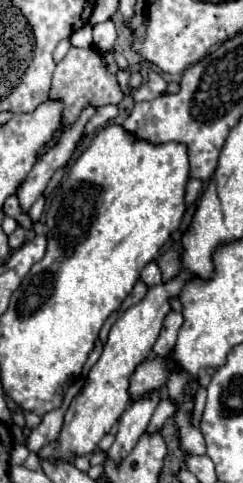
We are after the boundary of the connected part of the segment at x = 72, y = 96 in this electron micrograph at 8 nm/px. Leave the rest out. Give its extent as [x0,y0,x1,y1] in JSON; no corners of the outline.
[50,47,122,125]

